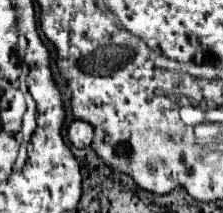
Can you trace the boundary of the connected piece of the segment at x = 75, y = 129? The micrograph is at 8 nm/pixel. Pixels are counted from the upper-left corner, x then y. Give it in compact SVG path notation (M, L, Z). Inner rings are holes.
M74 120L68 126L68 138L76 148L86 148L92 144L94 138L94 126L84 122L84 120Z

